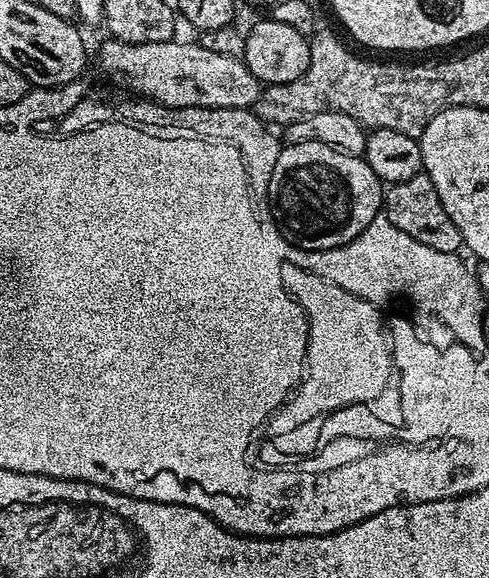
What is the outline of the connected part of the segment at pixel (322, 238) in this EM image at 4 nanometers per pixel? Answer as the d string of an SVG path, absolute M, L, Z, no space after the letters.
M308 140L307 142L299 142L298 144L285 144L281 149L279 158L275 162L275 166L271 170L271 178L269 179L269 209L273 215L273 221L283 234L283 238L289 244L294 244L296 248L302 248L303 250L331 250L332 248L343 246L347 242L354 240L359 234L363 234L363 230L367 230L369 223L376 218L382 211L382 208L383 181L377 177L375 170L371 170L371 166L367 166L367 162L362 157L340 152L338 148L332 148L323 142Z

